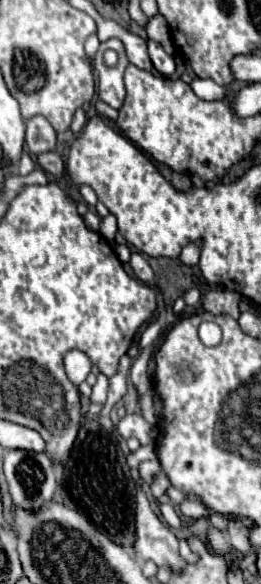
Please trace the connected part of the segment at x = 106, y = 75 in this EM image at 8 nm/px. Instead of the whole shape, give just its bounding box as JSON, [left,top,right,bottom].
[93,38,129,108]

